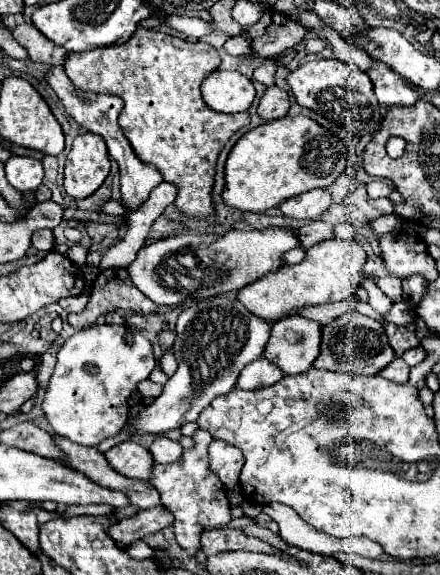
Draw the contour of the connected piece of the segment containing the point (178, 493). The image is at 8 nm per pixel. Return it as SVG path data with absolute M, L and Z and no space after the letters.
M198 431L192 439L196 441L196 447L184 451L182 461L176 461L174 465L154 465L154 477L150 479L150 483L158 489L158 493L162 493L162 505L174 515L172 525L176 531L178 545L188 549L190 555L196 555L201 549L200 533L204 529L218 529L230 523L230 503L224 485L208 469L206 451L212 441L212 435Z

